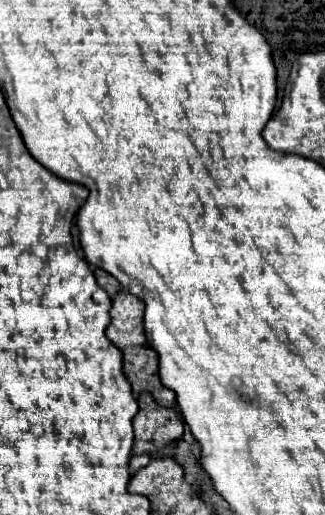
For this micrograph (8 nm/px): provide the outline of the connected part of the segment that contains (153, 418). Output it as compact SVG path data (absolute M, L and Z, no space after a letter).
M149 392L137 398L139 412L133 418L133 454L153 454L183 436L185 422L175 408L161 408Z

